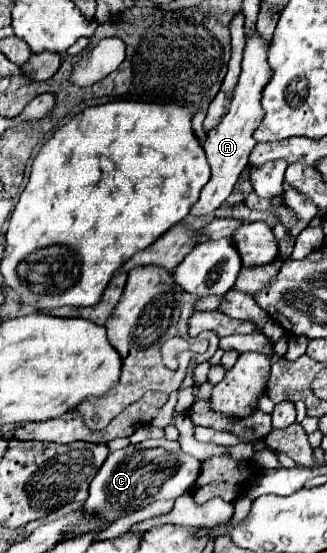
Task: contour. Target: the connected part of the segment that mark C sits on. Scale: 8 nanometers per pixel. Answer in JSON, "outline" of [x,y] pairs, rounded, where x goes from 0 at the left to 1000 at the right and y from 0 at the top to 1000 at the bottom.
{"outline":[[[492,792],[492,796],[443,796],[431,803],[394,803],[376,814],[339,817],[303,857],[291,857],[272,897],[254,908],[254,926],[266,933],[303,937],[315,955],[358,944],[376,933],[394,933],[480,904],[541,904],[554,893],[578,890],[602,857],[615,850],[615,835],[590,825],[566,821],[547,799]]]}

